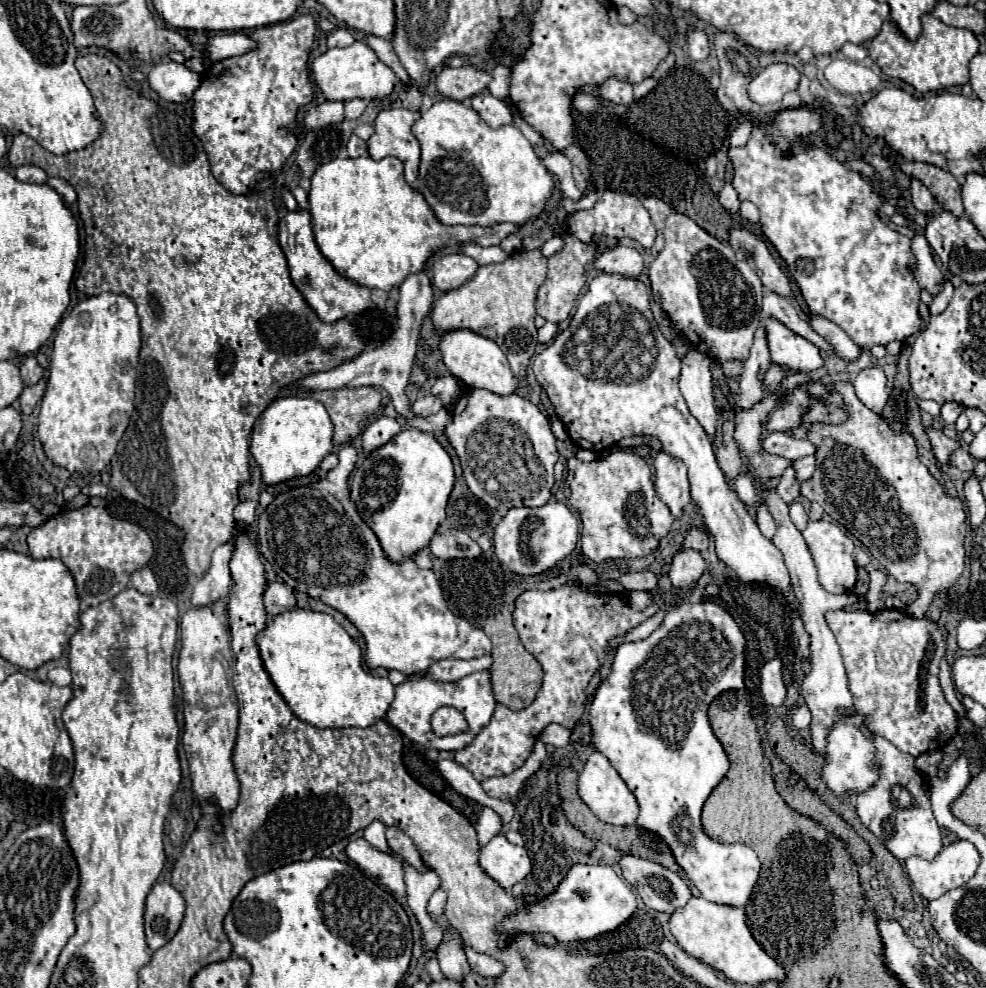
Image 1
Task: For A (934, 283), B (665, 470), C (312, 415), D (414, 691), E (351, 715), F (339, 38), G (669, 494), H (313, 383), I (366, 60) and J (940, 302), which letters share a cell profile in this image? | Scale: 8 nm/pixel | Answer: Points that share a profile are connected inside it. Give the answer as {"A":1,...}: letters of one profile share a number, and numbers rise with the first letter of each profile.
{"A":1,"B":2,"C":3,"D":4,"E":5,"F":6,"G":2,"H":7,"I":8,"J":9}

